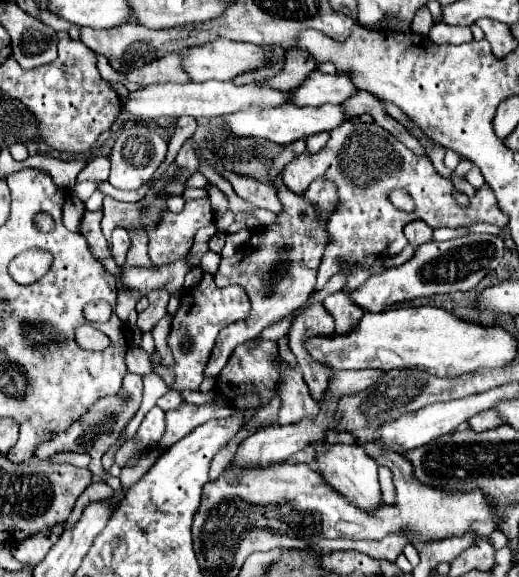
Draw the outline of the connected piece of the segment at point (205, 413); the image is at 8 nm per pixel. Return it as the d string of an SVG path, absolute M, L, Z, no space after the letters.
M182 403L178 409L166 411L166 431L164 437L160 439L160 447L168 449L182 437L186 437L196 425L202 425L208 419L218 419L226 417L228 413L234 413L236 409L232 405L222 405L222 403L206 403L206 405L194 405L188 407L188 403Z

